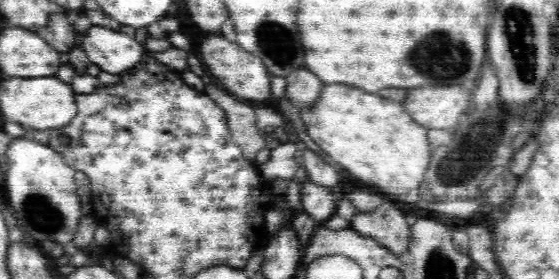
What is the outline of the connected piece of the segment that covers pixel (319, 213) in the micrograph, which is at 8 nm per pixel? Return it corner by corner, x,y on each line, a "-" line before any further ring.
311,180
302,183
300,202
303,211
317,222
331,219
336,213
339,196
331,193
330,187
315,184

